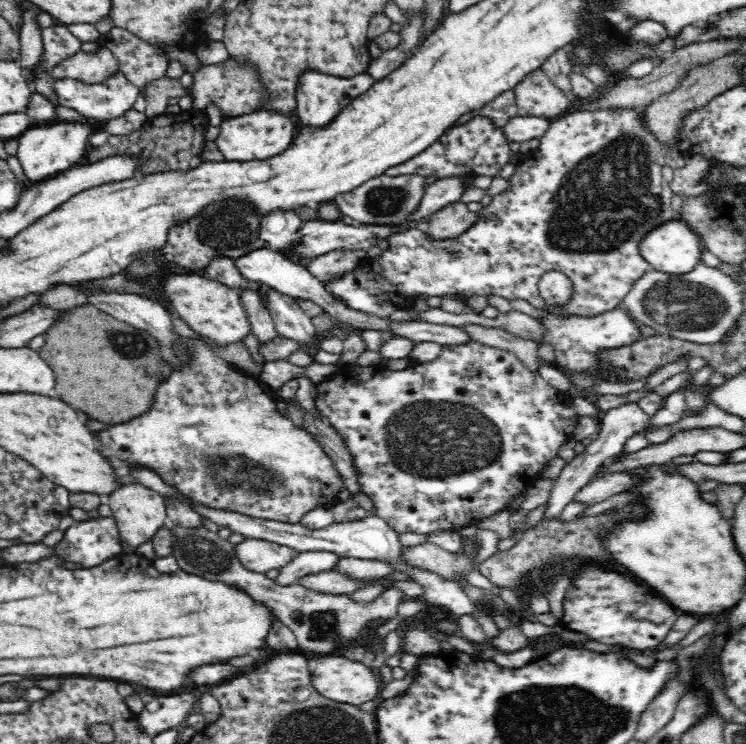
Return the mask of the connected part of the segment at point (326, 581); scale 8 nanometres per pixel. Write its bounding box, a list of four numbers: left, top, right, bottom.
[296,570,374,595]

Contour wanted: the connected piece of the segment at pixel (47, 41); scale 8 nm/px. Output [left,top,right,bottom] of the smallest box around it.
[23,25,82,89]

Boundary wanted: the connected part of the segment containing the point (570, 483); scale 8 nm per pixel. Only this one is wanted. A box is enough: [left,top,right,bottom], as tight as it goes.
[541,404,651,522]

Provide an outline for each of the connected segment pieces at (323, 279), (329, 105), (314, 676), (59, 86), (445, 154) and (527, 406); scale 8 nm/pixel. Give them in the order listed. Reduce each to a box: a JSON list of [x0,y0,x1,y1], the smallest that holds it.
[[307,250,366,286],[295,69,375,126],[310,653,380,706],[52,70,140,123],[385,113,514,180],[314,341,578,534]]

